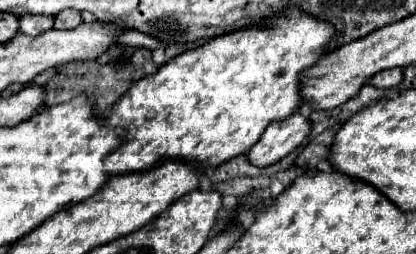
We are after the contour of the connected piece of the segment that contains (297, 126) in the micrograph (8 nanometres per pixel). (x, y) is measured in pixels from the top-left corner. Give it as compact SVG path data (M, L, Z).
M296 113L282 121L274 121L260 135L258 143L248 151L248 161L256 167L268 167L292 153L310 133L310 121Z

